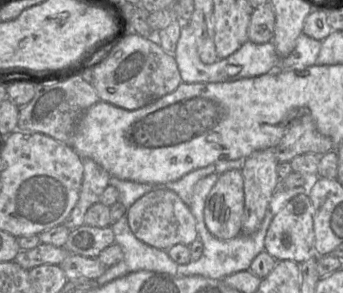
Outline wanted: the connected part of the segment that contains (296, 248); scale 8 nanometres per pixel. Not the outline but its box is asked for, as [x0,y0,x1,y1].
[265,192,315,263]

